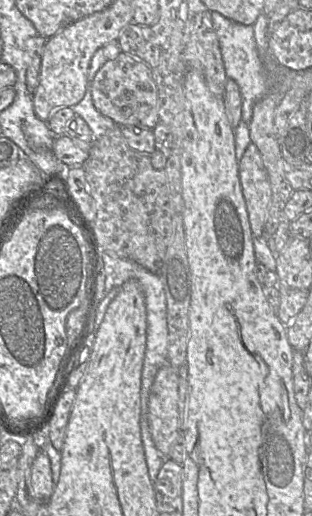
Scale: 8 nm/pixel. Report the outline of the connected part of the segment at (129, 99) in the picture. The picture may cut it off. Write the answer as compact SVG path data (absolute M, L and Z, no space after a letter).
M121 52L97 71L89 84L94 107L117 126L138 126L153 130L159 123L158 90L150 67L141 59Z

